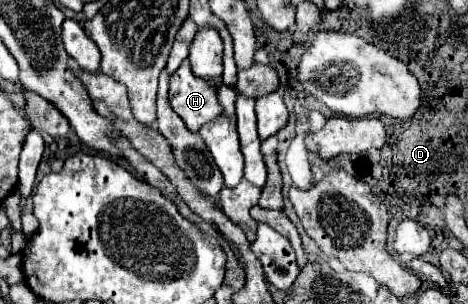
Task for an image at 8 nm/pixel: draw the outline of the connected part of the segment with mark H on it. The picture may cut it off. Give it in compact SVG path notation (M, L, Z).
M188 60L170 76L170 104L192 132L198 132L204 124L222 114L218 86L194 76Z

